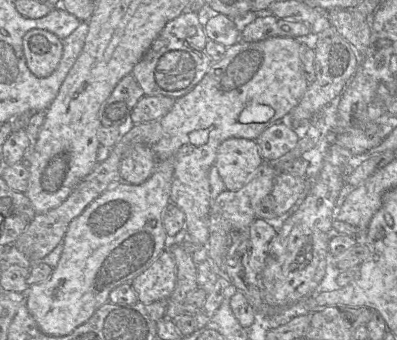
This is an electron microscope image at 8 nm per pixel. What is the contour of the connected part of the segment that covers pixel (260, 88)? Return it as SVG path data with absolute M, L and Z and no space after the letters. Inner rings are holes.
M270 37L257 42L239 40L226 48L222 60L213 62L203 79L188 94L176 99L172 109L160 119L162 135L151 148L157 161L174 160L170 201L183 211L187 238L195 247L204 247L209 240L209 213L213 200L208 175L219 145L229 138L256 140L271 125L286 121L306 92L309 83L304 75L300 46L301 40L291 37ZM200 129L208 131L208 141L195 146L189 136Z

